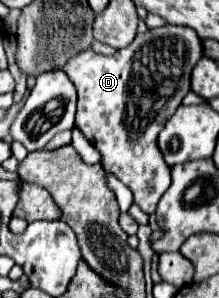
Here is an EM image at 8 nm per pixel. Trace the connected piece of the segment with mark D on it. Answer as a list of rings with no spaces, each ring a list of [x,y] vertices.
[[[165,25],[159,29],[149,29],[143,35],[137,35],[129,47],[119,49],[111,57],[105,57],[87,49],[71,57],[65,65],[65,73],[69,73],[71,81],[75,81],[77,93],[79,93],[75,125],[101,153],[103,169],[111,171],[115,177],[119,177],[121,183],[125,183],[133,191],[135,203],[147,215],[155,213],[157,201],[171,185],[169,167],[165,165],[165,159],[157,149],[157,133],[163,129],[165,121],[177,111],[177,107],[181,105],[181,99],[191,91],[189,89],[191,69],[195,67],[195,61],[201,57],[203,57],[201,39],[193,29]]]

